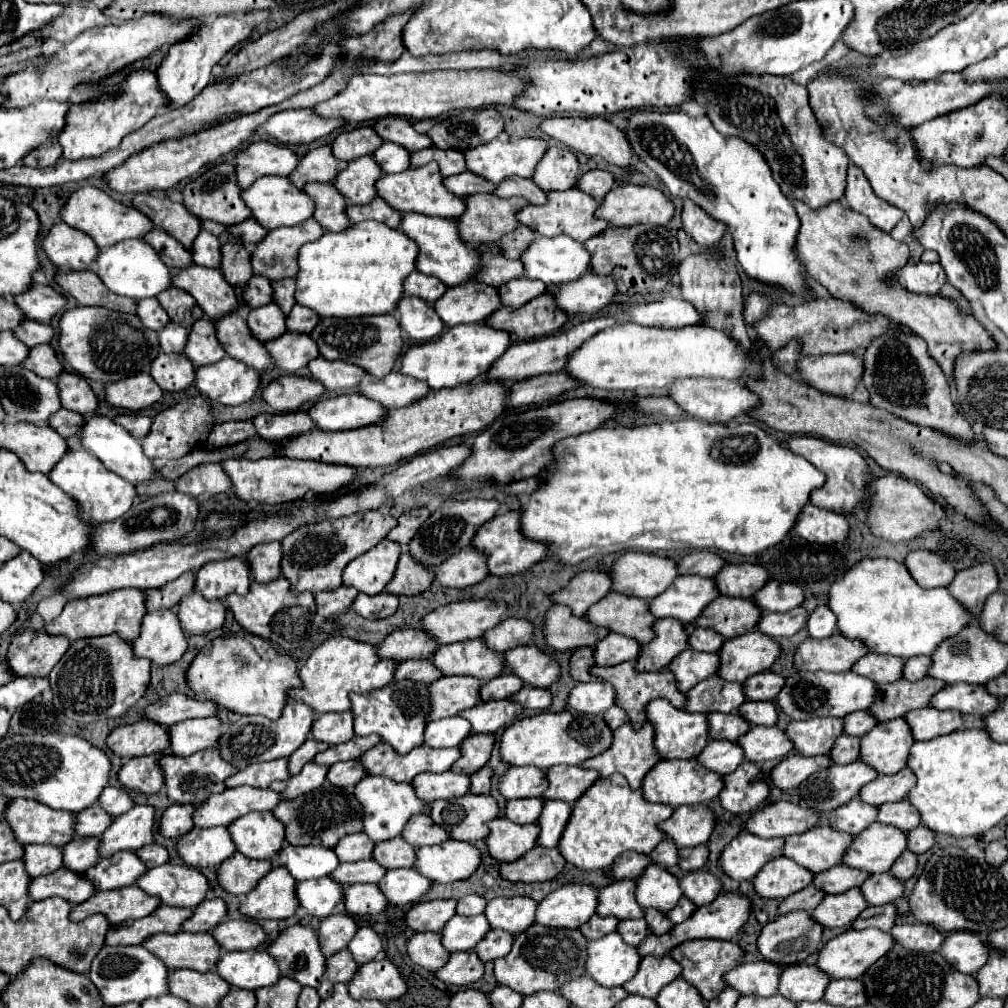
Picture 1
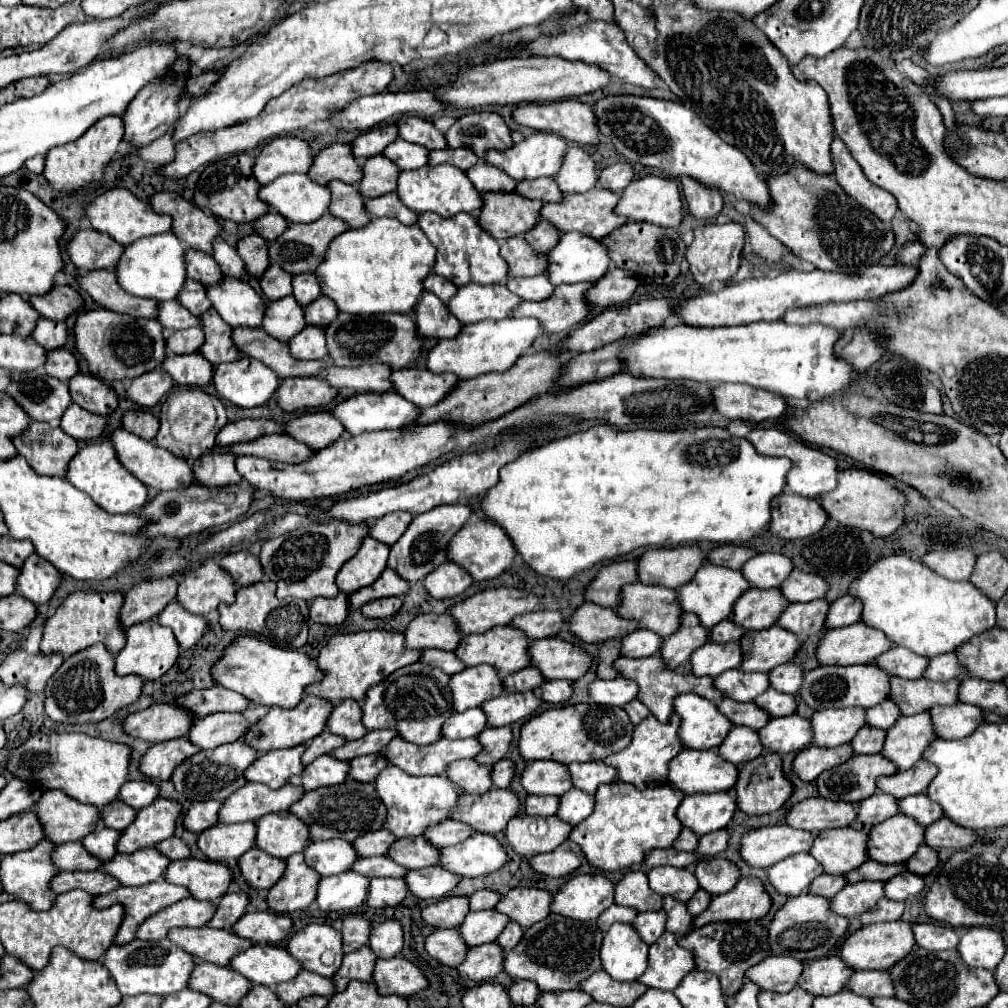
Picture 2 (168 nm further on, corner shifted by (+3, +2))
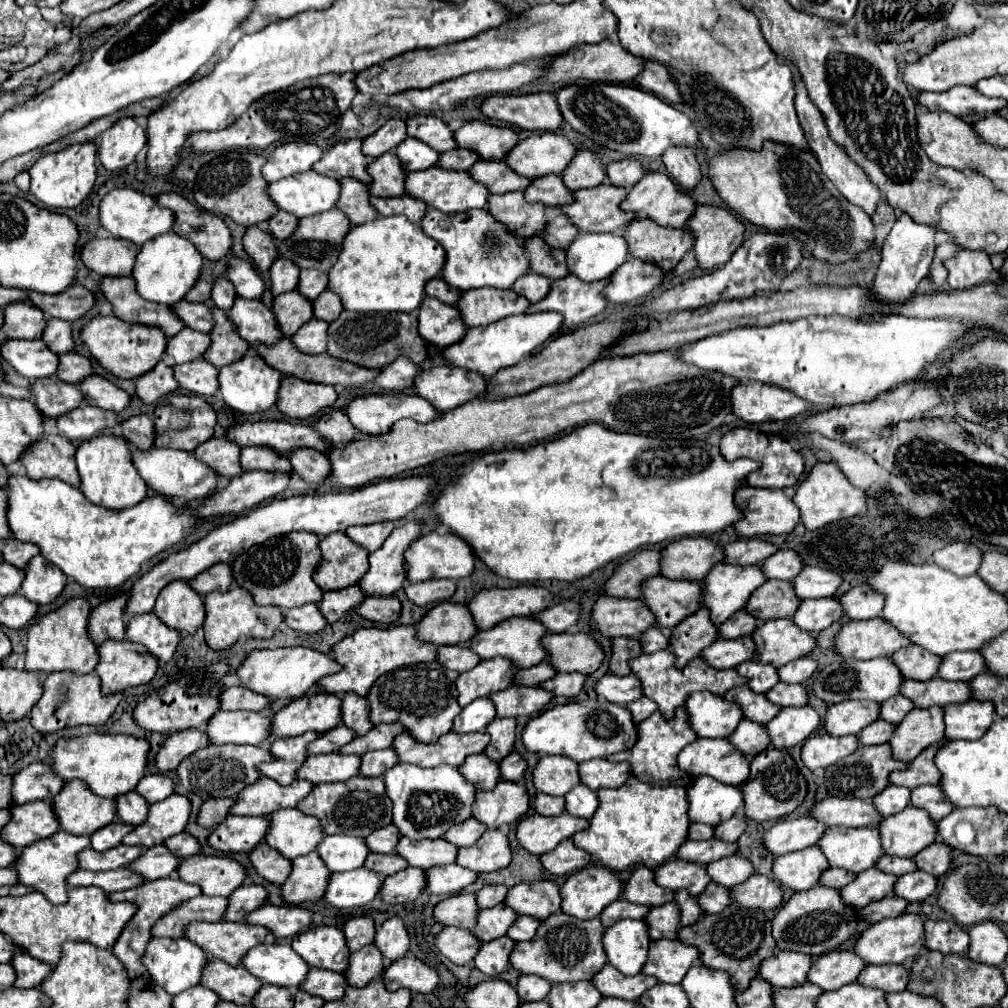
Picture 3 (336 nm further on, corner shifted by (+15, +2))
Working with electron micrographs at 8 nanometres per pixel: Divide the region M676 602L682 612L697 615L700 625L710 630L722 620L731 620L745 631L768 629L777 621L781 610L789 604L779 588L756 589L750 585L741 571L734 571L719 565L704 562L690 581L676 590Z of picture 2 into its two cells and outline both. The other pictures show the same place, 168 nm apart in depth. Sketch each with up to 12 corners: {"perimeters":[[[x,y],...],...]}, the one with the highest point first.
{"perimeters":[[[704,562],[676,590],[705,630],[727,620],[750,585],[740,570]],[[749,588],[727,620],[768,629],[789,604],[779,588]]]}

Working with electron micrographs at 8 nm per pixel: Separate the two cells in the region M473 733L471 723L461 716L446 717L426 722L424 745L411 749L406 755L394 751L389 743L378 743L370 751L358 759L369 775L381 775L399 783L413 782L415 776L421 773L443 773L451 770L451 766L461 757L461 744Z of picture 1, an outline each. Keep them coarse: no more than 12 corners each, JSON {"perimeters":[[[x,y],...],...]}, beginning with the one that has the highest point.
{"perimeters":[[[461,716],[426,722],[424,744],[460,747],[473,733]],[[381,742],[358,760],[369,775],[413,782],[443,773],[460,747],[424,744],[406,755]]]}

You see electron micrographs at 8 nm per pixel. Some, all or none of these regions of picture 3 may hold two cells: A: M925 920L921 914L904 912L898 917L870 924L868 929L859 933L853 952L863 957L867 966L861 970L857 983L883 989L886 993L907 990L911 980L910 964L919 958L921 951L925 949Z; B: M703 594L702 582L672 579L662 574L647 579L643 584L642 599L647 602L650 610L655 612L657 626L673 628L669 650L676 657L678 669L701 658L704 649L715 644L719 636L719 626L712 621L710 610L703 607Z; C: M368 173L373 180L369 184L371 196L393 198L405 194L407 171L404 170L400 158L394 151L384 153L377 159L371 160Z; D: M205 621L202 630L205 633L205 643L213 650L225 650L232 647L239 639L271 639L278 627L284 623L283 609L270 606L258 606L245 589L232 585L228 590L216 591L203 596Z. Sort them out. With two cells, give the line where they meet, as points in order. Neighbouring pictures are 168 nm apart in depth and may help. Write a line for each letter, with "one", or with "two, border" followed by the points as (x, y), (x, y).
A: two, border (867, 964), (906, 963), (909, 965)
B: two, border (703, 607), (686, 616), (673, 628)
C: one
D: one

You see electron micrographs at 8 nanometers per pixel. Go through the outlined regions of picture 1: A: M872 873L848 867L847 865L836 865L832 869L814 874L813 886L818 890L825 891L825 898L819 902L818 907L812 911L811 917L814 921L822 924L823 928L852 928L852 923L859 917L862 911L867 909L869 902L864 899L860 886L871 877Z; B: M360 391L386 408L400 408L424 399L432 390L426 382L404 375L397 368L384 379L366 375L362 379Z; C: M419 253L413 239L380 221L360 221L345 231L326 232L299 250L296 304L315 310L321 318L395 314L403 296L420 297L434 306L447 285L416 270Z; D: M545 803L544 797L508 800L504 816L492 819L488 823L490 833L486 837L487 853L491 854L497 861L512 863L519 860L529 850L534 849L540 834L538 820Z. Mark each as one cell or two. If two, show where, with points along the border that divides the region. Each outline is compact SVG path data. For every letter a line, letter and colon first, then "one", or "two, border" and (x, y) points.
A: two, border (859, 888), (851, 887), (842, 892), (826, 894)
B: one
C: two, border (416, 270), (413, 270), (403, 281), (403, 289), (406, 295)
D: two, border (503, 816), (521, 824), (537, 823)

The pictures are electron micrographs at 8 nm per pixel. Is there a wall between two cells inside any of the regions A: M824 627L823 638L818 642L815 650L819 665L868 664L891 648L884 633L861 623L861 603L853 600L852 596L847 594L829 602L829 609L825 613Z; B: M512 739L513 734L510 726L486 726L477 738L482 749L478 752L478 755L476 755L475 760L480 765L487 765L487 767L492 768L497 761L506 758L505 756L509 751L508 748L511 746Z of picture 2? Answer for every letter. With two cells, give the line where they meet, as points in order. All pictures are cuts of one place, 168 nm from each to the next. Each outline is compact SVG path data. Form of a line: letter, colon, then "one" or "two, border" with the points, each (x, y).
A: two, border (860, 622), (856, 621), (845, 626), (841, 625), (825, 630)
B: one

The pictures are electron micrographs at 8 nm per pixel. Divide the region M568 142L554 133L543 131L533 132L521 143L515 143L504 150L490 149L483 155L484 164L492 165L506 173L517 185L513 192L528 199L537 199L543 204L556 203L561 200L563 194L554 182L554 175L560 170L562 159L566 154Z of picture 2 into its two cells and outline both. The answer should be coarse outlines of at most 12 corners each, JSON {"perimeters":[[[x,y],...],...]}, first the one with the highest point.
{"perimeters":[[[533,132],[484,164],[517,182],[554,177],[568,142]],[[550,176],[517,182],[513,192],[543,204],[563,197]]]}

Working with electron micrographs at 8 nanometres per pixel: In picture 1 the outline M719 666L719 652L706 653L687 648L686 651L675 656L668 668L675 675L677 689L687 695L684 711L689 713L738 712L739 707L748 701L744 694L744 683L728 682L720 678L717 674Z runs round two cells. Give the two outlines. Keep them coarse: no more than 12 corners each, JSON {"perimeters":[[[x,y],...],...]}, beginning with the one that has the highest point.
{"perimeters":[[[687,648],[668,668],[687,694],[716,675],[719,652]],[[718,674],[686,695],[689,713],[738,712],[744,683]]]}

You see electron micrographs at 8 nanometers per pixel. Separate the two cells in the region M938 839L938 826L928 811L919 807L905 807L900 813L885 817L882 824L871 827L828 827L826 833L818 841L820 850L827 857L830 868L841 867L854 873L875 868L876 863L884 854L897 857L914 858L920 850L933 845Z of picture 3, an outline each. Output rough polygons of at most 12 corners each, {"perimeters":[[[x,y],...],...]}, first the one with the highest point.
{"perimeters":[[[905,807],[879,825],[885,854],[914,858],[938,839],[928,811]],[[879,826],[828,827],[830,868],[857,874],[885,854]]]}

